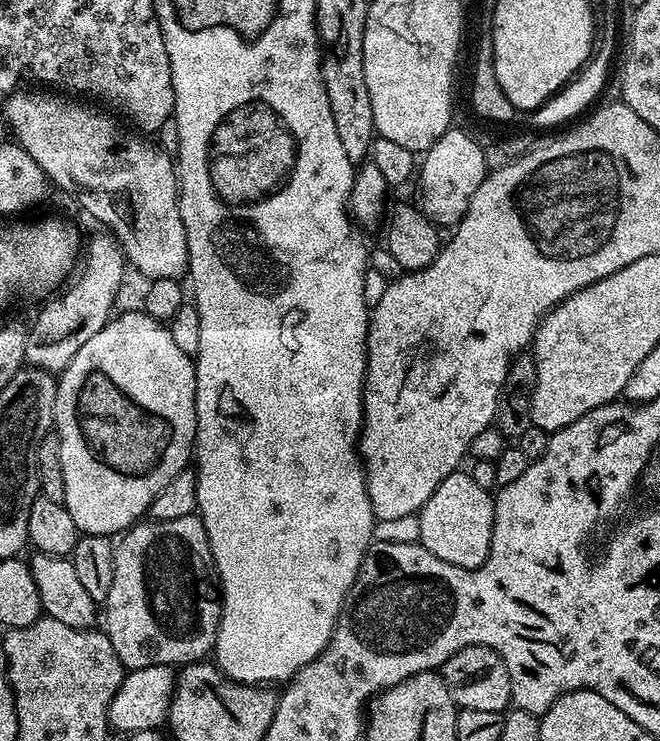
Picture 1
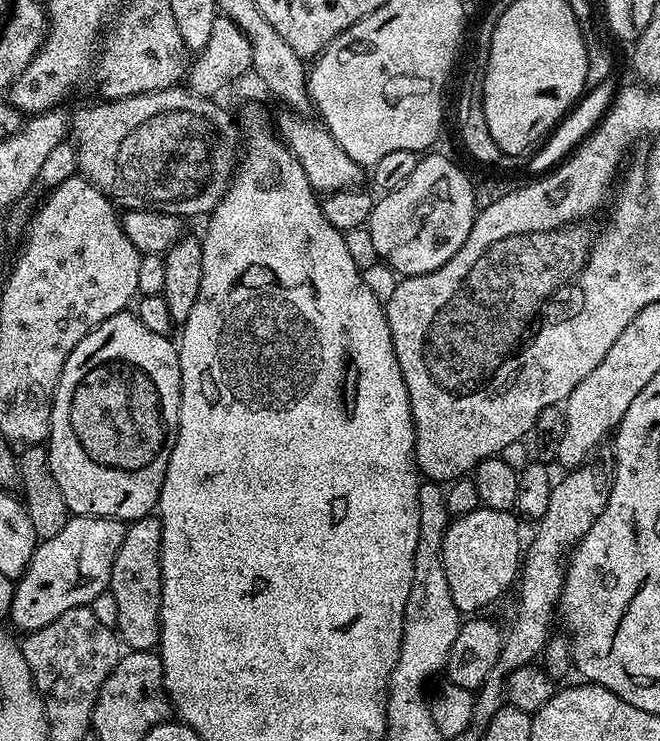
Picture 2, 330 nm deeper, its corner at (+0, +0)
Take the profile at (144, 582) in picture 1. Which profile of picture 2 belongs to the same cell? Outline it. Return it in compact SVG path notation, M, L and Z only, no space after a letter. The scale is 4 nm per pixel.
M159 515L143 516L125 527L122 546L114 558L108 588L118 606L115 631L123 647L133 652L151 652L160 642L160 595L162 594L162 526Z

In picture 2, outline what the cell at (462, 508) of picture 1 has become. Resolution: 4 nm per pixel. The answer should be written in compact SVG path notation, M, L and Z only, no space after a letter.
M478 507L470 514L451 521L442 538L442 562L446 583L461 614L476 614L479 608L498 599L508 587L517 583L522 567L520 524L512 512Z

